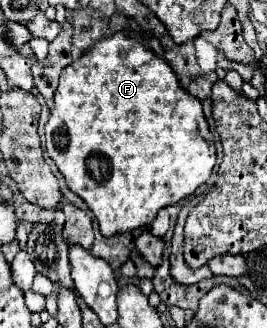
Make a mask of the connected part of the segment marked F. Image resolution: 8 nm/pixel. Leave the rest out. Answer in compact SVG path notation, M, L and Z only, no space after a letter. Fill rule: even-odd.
M123 32L101 38L61 72L55 106L45 124L45 150L65 176L67 186L91 208L103 236L149 226L161 208L179 202L205 184L217 160L201 100L181 88L163 58Z

